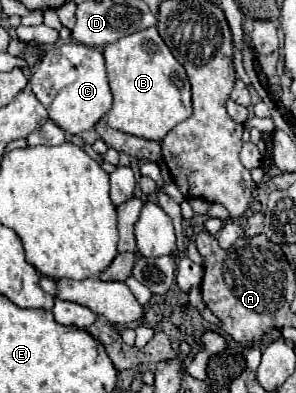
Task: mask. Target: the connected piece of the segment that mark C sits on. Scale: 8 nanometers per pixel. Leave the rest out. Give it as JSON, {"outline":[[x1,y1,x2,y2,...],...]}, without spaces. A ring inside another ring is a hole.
{"outline":[[56,43,46,51,36,73,30,79,36,99,48,109,48,117,58,123,68,135,78,135,92,129,112,107,112,93,106,79,104,55,96,47,82,43]]}

